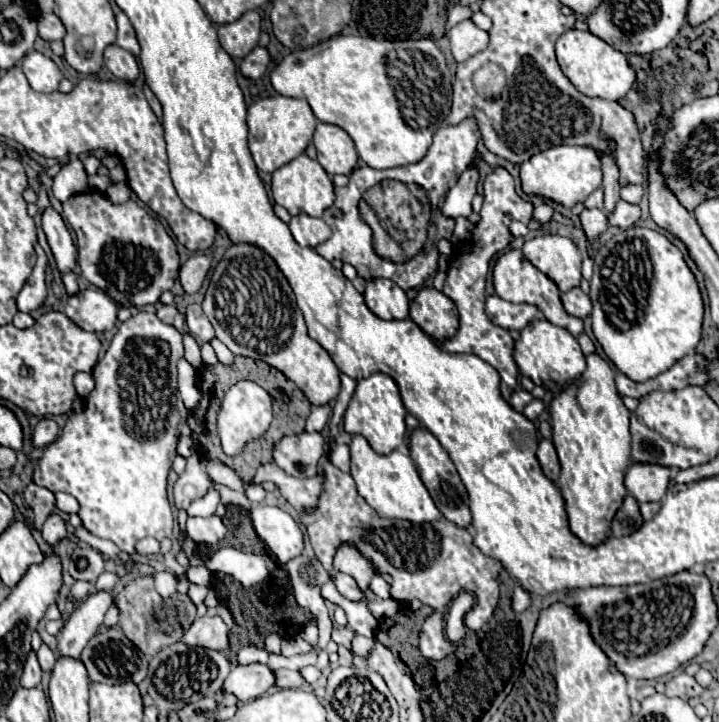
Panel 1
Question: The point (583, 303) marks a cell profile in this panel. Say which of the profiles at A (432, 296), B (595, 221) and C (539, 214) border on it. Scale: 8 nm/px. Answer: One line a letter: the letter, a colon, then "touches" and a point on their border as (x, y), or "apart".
A: apart
B: apart
C: apart

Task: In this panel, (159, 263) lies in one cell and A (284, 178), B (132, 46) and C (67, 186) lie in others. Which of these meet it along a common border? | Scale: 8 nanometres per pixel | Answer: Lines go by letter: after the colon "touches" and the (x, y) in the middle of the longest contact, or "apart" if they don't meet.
A: apart
B: apart
C: touches (74, 194)

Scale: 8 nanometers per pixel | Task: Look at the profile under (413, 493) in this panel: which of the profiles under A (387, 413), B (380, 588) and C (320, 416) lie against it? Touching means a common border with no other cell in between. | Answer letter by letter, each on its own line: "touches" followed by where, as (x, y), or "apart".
A: touches (372, 447)
B: apart
C: apart

